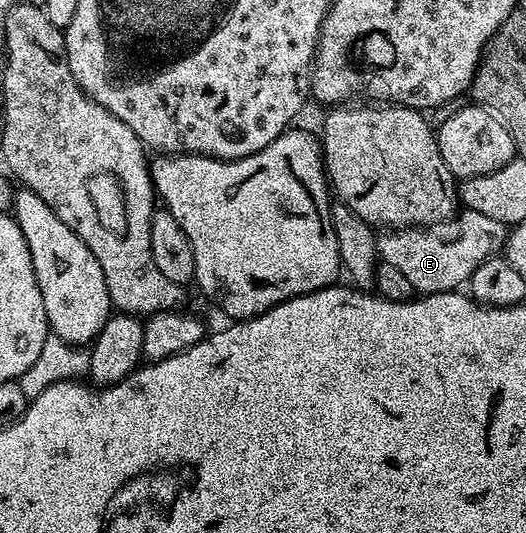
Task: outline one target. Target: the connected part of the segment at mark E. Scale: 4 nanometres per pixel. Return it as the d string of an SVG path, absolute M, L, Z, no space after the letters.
M463 208L453 218L452 223L445 226L441 233L438 227L411 227L409 229L390 229L377 234L377 249L380 261L390 263L408 279L411 287L419 294L449 293L458 291L469 282L471 275L489 257L495 256L505 246L508 236L508 226L496 223L496 219L488 219L488 215L480 215L480 211Z

